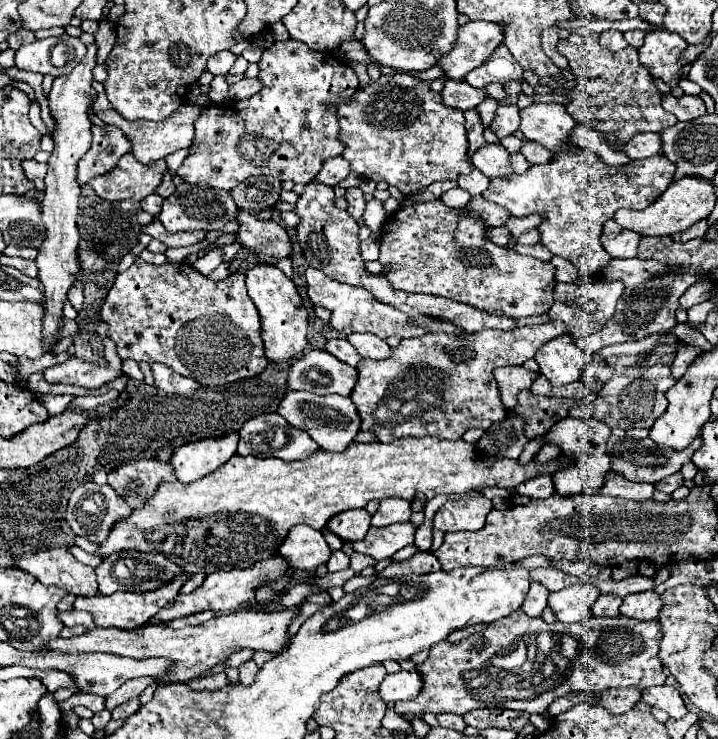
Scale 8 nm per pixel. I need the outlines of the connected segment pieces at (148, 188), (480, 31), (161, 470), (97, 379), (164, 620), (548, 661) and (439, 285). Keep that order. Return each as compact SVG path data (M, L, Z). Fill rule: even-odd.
M130 152L120 158L116 168L106 174L92 178L94 192L108 202L122 200L144 200L154 194L160 186L162 174L166 172L166 162L158 160L150 166L142 166Z
M468 22L458 30L458 42L438 66L452 80L462 80L470 70L478 68L498 44L504 40L504 26L496 22Z
M138 460L120 466L108 474L108 484L124 498L130 508L142 508L162 482L176 480L170 474L170 464L158 460Z
M104 354L104 360L106 360L106 366L98 366L72 356L64 364L46 368L44 378L52 384L70 384L70 386L82 386L88 390L98 390L104 384L122 376L122 362L118 362L118 356L110 358L110 354Z
M274 556L274 558L268 558L266 562L258 562L246 570L230 570L230 572L212 572L206 576L204 584L200 588L196 588L194 592L190 594L178 594L174 598L172 604L164 606L154 618L150 618L150 622L146 622L144 626L150 626L150 624L168 624L176 618L186 618L190 614L198 614L198 612L204 612L204 610L214 610L214 612L232 612L232 610L238 610L242 604L250 602L256 588L264 582L264 580L276 580L280 578L282 574L286 574L290 570L290 566L286 566L286 560L280 558L280 556Z
M520 610L504 618L502 622L492 622L484 628L484 634L470 634L456 644L446 640L430 648L428 658L416 666L422 678L422 690L414 700L398 702L398 714L416 714L422 718L426 712L454 712L466 714L474 708L510 708L534 714L544 714L548 704L570 692L602 692L608 688L650 688L664 684L666 676L662 672L662 662L658 658L658 644L662 638L658 620L634 620L628 616L614 618L588 618L578 624L554 622L546 624L542 618L526 618Z
M442 200L418 202L404 206L388 216L380 234L380 258L382 276L392 284L392 288L402 292L416 294L434 294L442 298L450 298L468 306L474 306L484 312L502 312L510 318L546 314L554 304L554 286L556 286L556 268L552 262L542 262L530 256L520 256L512 248L496 246L486 236L486 224L480 218L468 216L466 208L448 208ZM456 232L458 238L450 238Z

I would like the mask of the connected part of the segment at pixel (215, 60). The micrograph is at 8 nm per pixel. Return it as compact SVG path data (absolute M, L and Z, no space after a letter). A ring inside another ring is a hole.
M222 50L214 56L208 58L206 62L206 70L212 74L212 76L218 76L218 74L228 74L230 68L234 66L236 62L236 56L230 52L230 50Z

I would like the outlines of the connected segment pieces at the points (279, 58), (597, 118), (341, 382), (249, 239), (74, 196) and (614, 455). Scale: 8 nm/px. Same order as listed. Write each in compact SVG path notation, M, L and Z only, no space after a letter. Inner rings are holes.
M284 40L274 42L274 46L266 48L259 65L258 78L262 80L264 88L248 100L238 102L222 102L222 104L206 104L200 108L200 116L194 124L196 136L190 146L190 154L176 170L176 174L188 182L198 184L204 182L212 188L232 190L242 180L250 176L274 176L280 182L292 180L294 184L308 184L316 178L320 166L330 156L342 154L342 142L338 142L338 118L336 118L336 104L348 102L354 90L358 90L358 78L354 70L340 62L330 52L314 52L306 48L306 44L298 40Z
M577 34L568 36L568 40L558 42L558 52L570 62L570 70L578 82L570 92L572 102L566 106L576 124L590 126L602 134L612 134L618 144L626 144L638 132L662 132L678 122L674 114L662 108L660 90L650 80L648 70L638 62L638 54L632 54L636 50L610 52L598 44L597 38Z
M310 350L290 368L290 388L320 396L350 396L358 382L358 370L340 362L326 350Z
M238 212L236 220L240 230L236 232L236 242L254 256L256 264L272 264L272 260L288 258L292 254L290 236L274 220L260 220L250 212Z
M96 44L88 46L86 58L80 60L80 64L68 74L54 78L52 90L48 94L50 114L56 122L56 130L52 132L52 140L56 144L54 152L48 160L48 174L44 178L46 190L42 200L42 224L44 224L44 240L38 246L38 280L44 286L44 318L42 318L42 340L44 342L58 342L58 328L62 326L62 306L68 300L68 290L78 278L80 266L78 266L78 228L76 228L76 216L78 216L78 198L80 198L80 186L76 184L76 168L78 160L86 154L90 148L92 136L90 136L90 120L88 120L88 108L90 102L96 98L96 90L92 88L92 68L96 66Z
M698 434L694 438L694 442L684 450L658 446L650 438L646 438L646 440L634 440L634 438L628 438L628 436L610 436L608 438L608 454L612 458L612 470L622 474L630 482L652 482L652 484L656 484L658 480L662 480L662 478L666 478L674 472L680 472L680 468L684 464L692 462L692 454L700 446L702 446L702 434Z

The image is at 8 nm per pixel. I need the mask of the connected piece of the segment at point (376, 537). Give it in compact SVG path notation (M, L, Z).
M404 522L404 524L390 524L384 528L370 528L364 540L354 542L354 550L368 554L376 560L384 560L390 558L394 552L398 552L400 548L408 546L414 542L414 532L416 526L412 522Z

